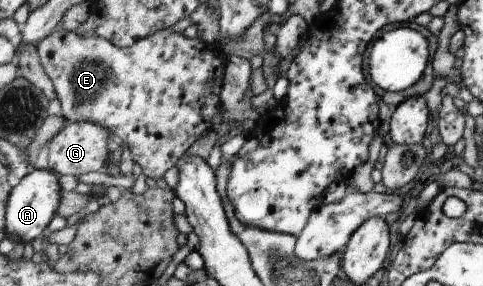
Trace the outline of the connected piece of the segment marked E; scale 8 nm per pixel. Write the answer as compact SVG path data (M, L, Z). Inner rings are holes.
M58 28L38 45L37 51L44 70L54 83L62 116L70 123L102 125L119 136L150 182L154 178L163 179L166 171L177 168L180 157L184 157L206 131L212 130L212 121L220 113L227 55L218 43L210 51L202 39L190 39L168 28L124 49L101 36L82 37L75 31Z

